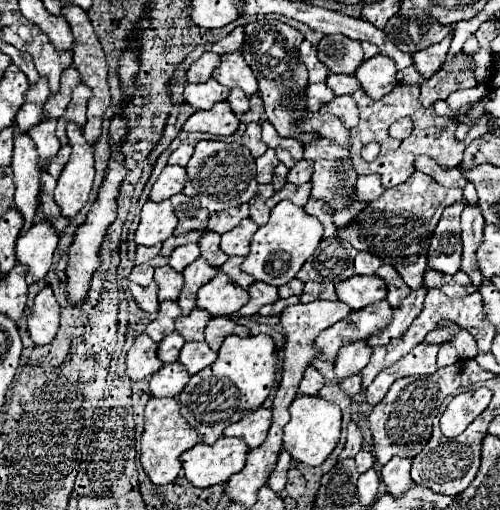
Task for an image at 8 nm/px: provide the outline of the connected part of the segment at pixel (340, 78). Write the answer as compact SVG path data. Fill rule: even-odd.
M330 73L326 77L326 85L336 95L352 95L356 89L360 89L360 85L358 85L354 75L338 75L338 73Z

